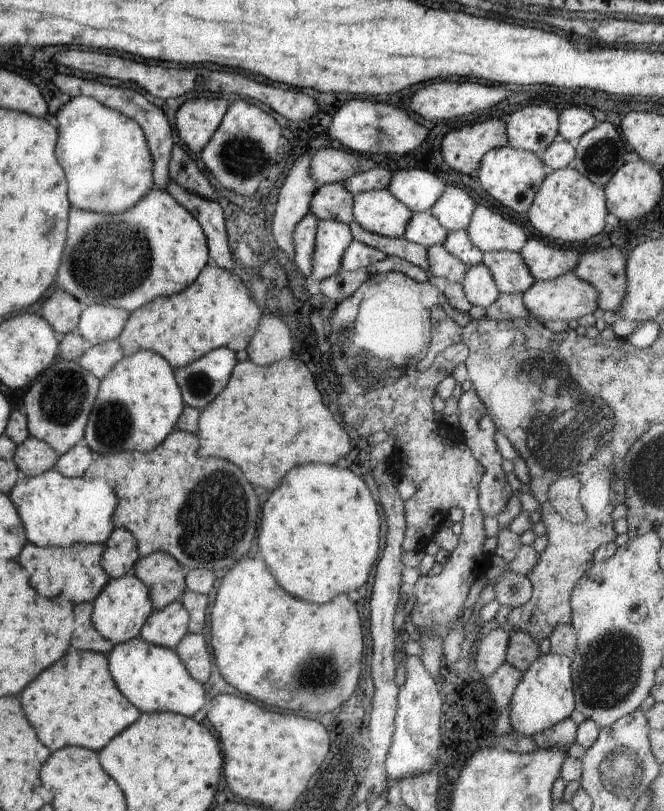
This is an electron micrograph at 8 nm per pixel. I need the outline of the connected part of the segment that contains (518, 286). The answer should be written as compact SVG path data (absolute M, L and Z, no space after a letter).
M484 252L482 264L490 270L490 274L492 274L501 293L524 294L536 282L534 276L530 274L528 266L524 264L524 258L517 252Z

